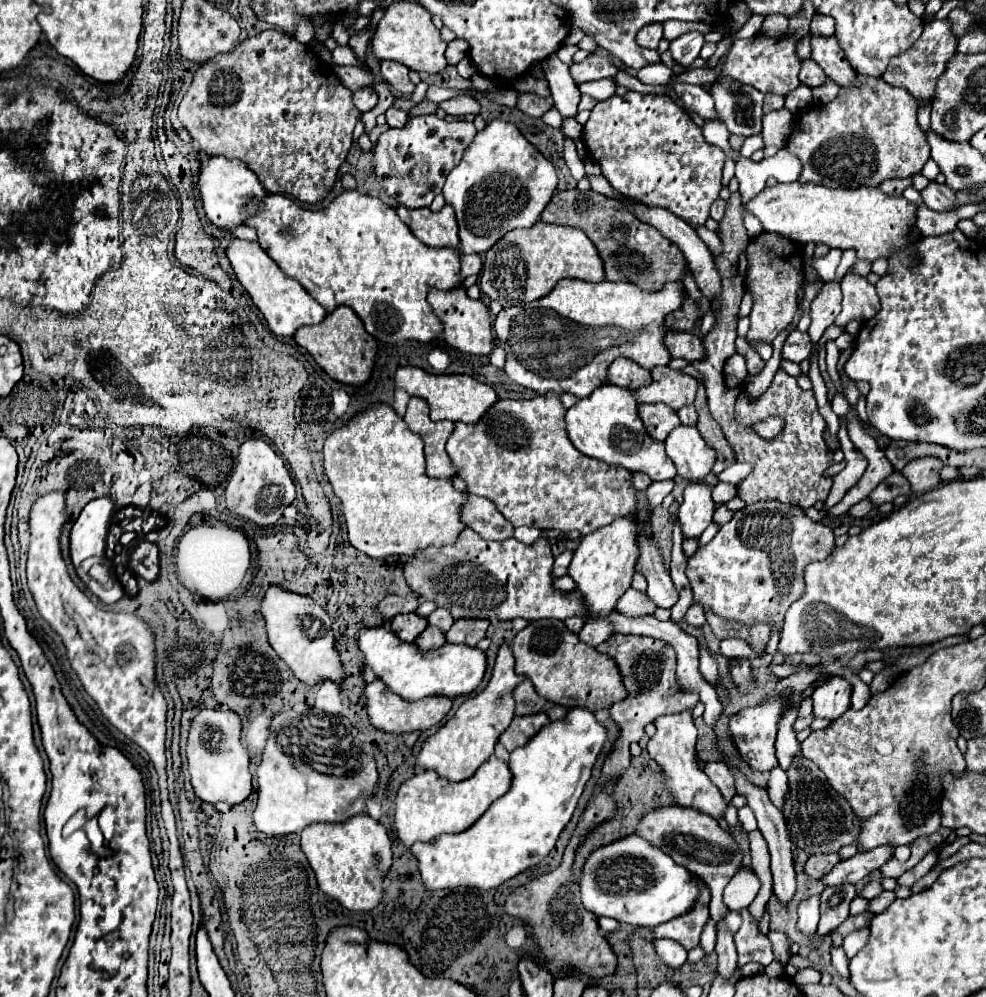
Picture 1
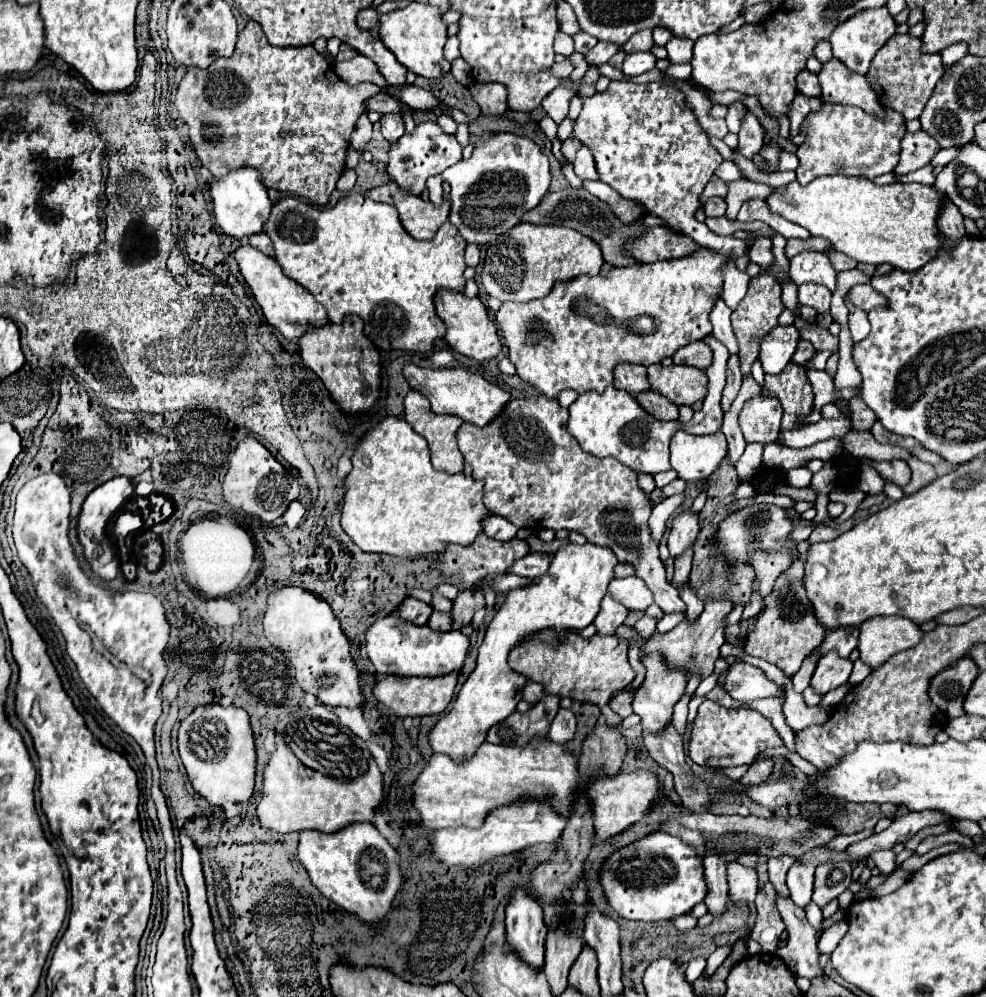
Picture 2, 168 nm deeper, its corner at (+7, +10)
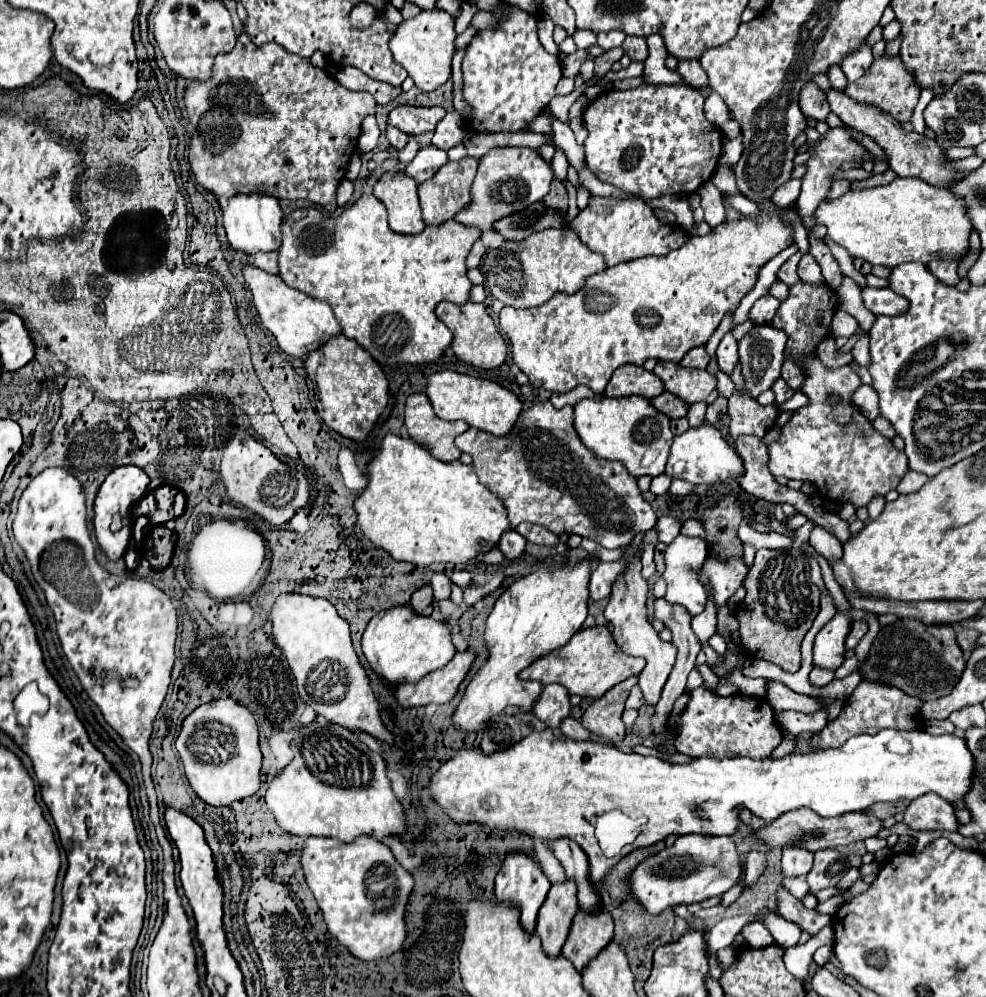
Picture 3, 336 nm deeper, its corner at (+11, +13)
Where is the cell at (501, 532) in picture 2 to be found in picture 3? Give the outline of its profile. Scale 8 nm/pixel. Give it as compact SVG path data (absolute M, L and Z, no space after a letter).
M507 530L507 532L503 532L503 536L501 536L501 540L499 540L499 550L503 550L503 554L505 554L505 558L517 558L521 552L523 552L523 548L525 548L525 538L517 532L517 530Z

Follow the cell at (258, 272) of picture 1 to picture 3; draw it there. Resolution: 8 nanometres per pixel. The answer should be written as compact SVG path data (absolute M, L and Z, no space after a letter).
M251 262L243 264L241 270L245 276L245 282L249 284L249 288L253 292L253 302L255 302L255 308L259 312L263 326L277 338L279 348L283 352L287 352L289 356L303 358L307 352L317 350L323 342L327 342L331 336L341 332L341 326L335 320L333 310L327 302L315 300L295 288L289 288L279 276L269 274L269 272L253 266Z

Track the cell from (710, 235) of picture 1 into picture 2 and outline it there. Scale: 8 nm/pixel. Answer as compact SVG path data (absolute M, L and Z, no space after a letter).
M732 260L723 266L722 271L724 286L721 297L731 309L735 310L745 296L751 278L747 273L737 270Z

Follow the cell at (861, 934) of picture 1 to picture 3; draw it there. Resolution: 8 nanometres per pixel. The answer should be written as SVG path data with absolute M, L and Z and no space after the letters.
M825 926L823 930L819 930L819 934L811 936L805 944L795 944L795 946L789 946L783 950L783 962L785 962L785 968L797 978L797 980L803 980L809 976L809 964L813 960L813 952L823 946L823 944L833 944L833 936L835 936L835 930L833 926Z

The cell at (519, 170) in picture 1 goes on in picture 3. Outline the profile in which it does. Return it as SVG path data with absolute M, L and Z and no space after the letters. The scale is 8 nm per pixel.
M491 148L477 166L475 182L471 184L471 206L455 214L455 220L465 226L475 226L481 232L493 230L499 218L519 212L537 200L543 200L549 192L553 172L549 164L531 148Z

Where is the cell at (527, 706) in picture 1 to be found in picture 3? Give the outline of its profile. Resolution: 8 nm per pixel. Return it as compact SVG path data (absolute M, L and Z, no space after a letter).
M547 684L543 686L535 706L533 714L543 720L549 728L555 728L563 718L571 714L569 706L569 692L559 684Z

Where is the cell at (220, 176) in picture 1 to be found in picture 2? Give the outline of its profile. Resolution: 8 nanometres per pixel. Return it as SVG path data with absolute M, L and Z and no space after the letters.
M243 167L243 169L237 169L235 173L229 173L227 177L223 177L223 181L215 179L209 185L209 193L211 193L211 199L213 199L215 219L217 219L219 227L225 231L225 235L243 241L251 235L263 233L263 227L269 219L273 203L267 195L267 189L259 181L259 171L257 169Z

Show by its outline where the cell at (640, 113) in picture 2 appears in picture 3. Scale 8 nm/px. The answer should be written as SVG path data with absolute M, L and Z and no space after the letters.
M641 84L631 90L605 90L599 98L587 104L583 122L589 132L585 140L585 162L589 170L615 188L641 196L643 200L665 194L691 194L707 182L719 162L723 134L703 114L705 94L683 84Z

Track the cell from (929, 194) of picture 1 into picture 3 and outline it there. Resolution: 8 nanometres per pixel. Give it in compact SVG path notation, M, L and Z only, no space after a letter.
M939 258L935 262L929 262L927 266L941 282L945 282L945 284L957 284L959 282L959 274L957 274L959 264L957 262L943 262L943 258Z

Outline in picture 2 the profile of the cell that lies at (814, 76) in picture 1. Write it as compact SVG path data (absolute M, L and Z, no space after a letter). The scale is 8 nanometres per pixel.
M807 69L803 73L799 73L799 77L797 77L797 89L799 89L799 93L803 93L807 97L821 97L817 75L809 73Z

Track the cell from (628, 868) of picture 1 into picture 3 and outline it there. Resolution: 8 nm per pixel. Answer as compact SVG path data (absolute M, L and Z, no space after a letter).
M685 834L679 836L673 846L665 846L661 852L635 866L635 872L627 878L627 888L635 902L639 902L651 916L659 916L667 908L675 908L679 904L693 904L711 896L721 896L737 884L739 872L739 856L729 836L707 838L701 834Z

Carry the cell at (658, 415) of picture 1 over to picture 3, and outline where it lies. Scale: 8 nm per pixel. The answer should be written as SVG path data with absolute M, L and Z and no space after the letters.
M663 392L659 394L659 398L651 398L651 402L659 412L663 412L669 418L681 418L687 414L687 408L689 408L687 402L673 396L671 392Z

